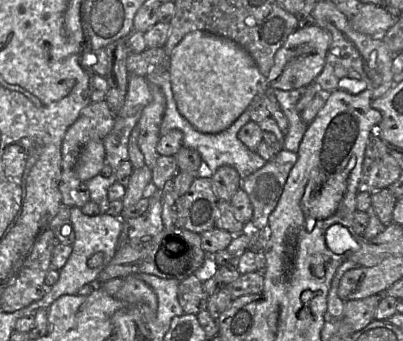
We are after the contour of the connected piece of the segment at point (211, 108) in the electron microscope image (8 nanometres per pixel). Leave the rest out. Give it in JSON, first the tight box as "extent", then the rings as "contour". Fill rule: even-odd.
{"extent":[168,32,267,134],"contour":[[[189,32],[168,56],[168,71],[179,113],[199,132],[217,134],[231,126],[258,93],[267,93],[266,77],[239,44],[219,35]]]}

